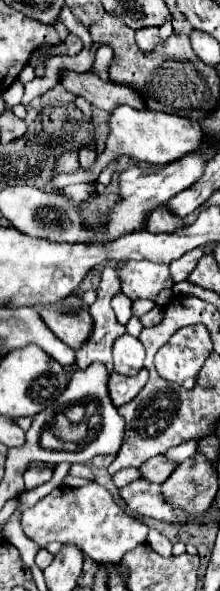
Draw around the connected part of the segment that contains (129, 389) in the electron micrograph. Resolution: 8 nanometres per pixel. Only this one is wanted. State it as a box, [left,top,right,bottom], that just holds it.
[108,368,148,406]

